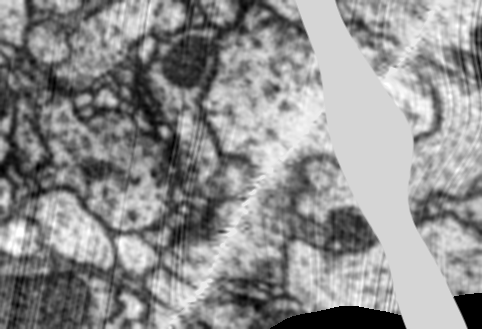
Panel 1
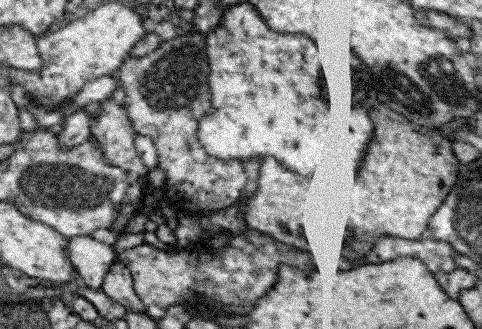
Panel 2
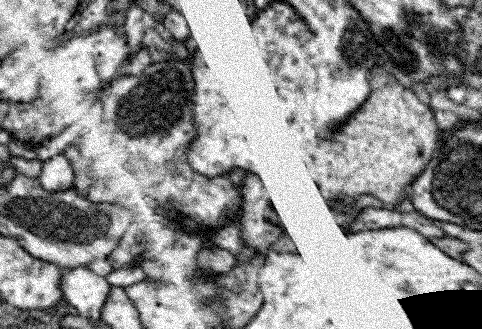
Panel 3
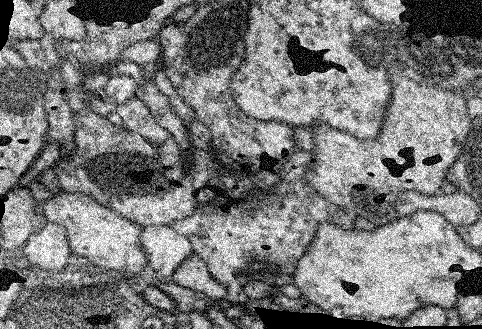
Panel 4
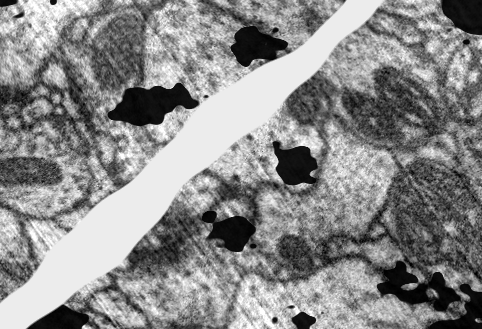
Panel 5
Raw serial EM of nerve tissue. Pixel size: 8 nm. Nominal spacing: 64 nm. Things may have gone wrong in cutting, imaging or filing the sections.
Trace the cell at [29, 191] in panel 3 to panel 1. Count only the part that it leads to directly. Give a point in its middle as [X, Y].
[128, 180]

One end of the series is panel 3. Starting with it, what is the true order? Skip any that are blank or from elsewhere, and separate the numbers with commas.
3, 2, 4, 5, 1

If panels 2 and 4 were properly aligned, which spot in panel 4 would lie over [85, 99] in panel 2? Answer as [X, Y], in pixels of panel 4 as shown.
[122, 63]

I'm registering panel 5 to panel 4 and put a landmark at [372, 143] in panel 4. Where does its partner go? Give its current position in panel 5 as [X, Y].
[301, 194]

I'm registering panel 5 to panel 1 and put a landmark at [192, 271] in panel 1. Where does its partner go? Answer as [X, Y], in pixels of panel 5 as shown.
[153, 297]

